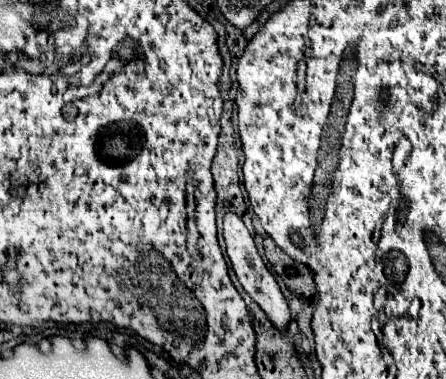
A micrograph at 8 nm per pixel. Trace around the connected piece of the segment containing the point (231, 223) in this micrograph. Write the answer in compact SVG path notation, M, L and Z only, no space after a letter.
M229 212L223 220L223 226L225 226L225 242L227 242L227 256L231 258L231 264L233 264L233 270L239 278L239 282L243 284L243 288L247 290L247 294L261 306L261 310L267 314L267 318L271 320L271 324L281 332L285 334L287 332L287 324L293 320L293 314L289 310L289 304L283 296L283 292L279 290L279 284L275 282L273 274L267 270L267 266L263 264L261 256L257 254L257 248L255 248L255 242L251 238L251 234L247 232L243 220Z

